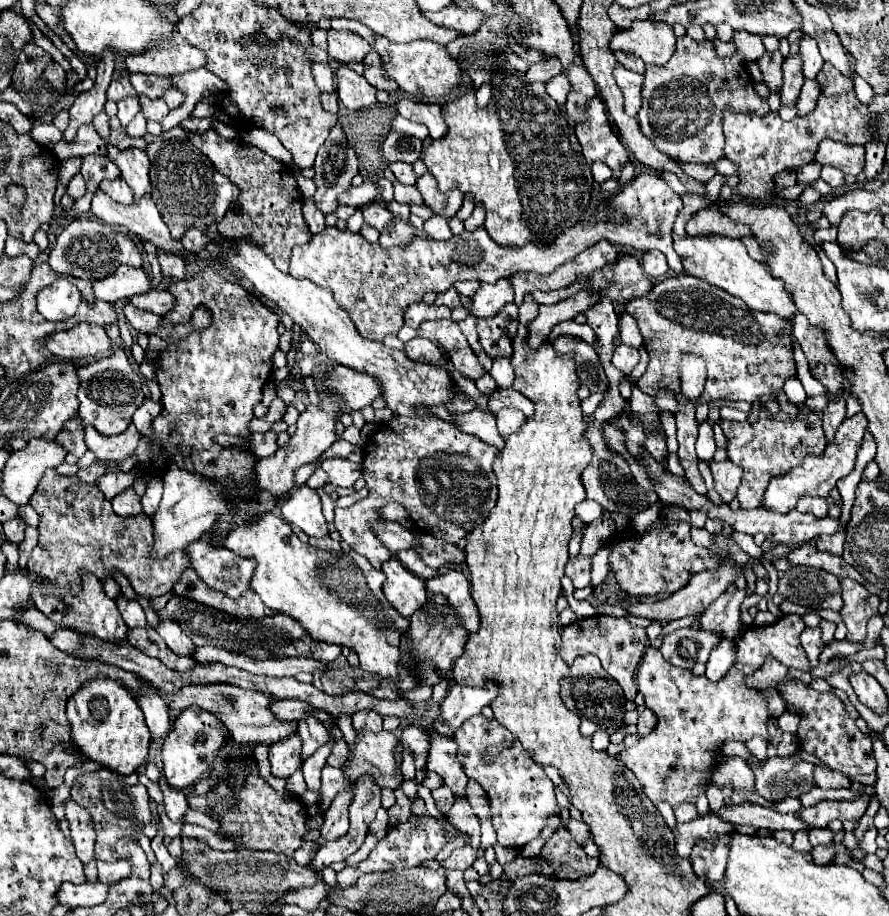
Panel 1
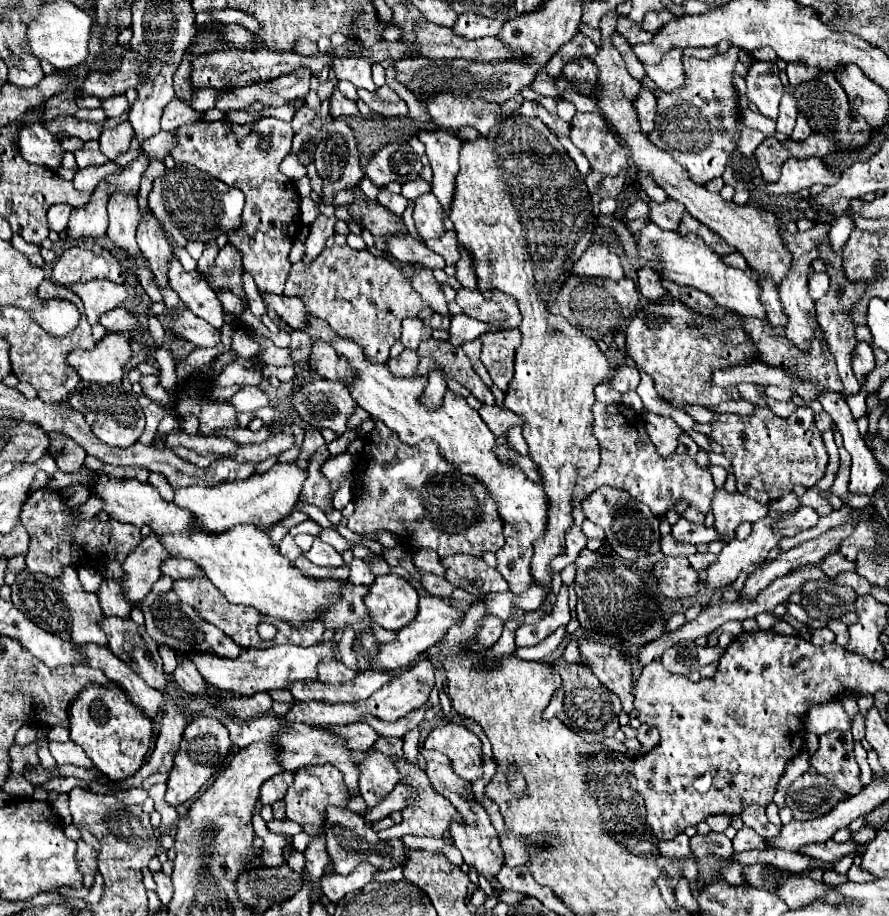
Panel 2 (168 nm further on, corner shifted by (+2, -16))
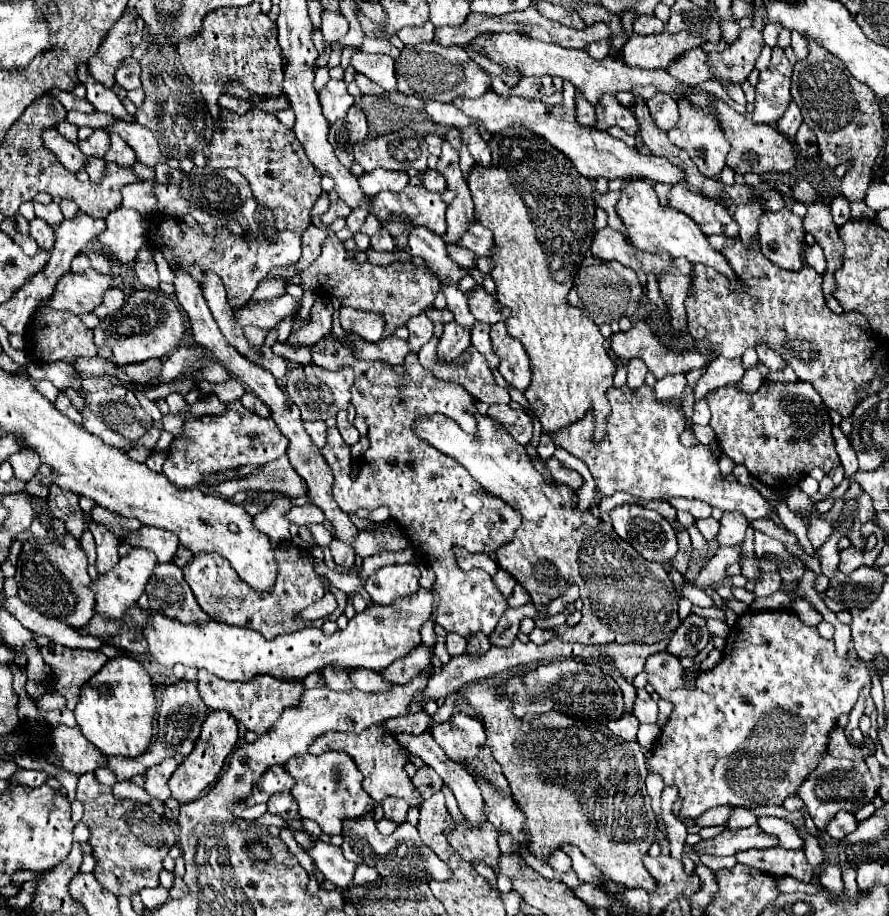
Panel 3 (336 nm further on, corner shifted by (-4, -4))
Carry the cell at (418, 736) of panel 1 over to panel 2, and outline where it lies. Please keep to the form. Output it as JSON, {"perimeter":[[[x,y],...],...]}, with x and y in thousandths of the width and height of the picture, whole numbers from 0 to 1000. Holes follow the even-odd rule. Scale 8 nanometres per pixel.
{"perimeter":[[[472,817],[472,823],[479,830],[479,841],[477,843],[479,843],[486,860],[493,867],[497,867],[502,873],[506,873],[522,895],[531,897],[533,891],[529,886],[529,878],[524,876],[524,871],[520,871],[524,865],[531,865],[529,854],[515,849],[508,843],[506,830],[499,823],[495,823],[490,819],[479,819],[479,817]]]}

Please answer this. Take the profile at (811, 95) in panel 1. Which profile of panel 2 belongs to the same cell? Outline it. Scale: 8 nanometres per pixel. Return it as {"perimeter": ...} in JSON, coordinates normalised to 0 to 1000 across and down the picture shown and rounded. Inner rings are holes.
{"perimeter":[[[898,127],[898,131],[895,131],[895,140],[893,140],[893,144],[891,144],[891,153],[904,153],[904,151],[909,151],[911,148],[911,144],[913,144],[913,140],[909,138],[909,131],[907,131],[907,127]]]}

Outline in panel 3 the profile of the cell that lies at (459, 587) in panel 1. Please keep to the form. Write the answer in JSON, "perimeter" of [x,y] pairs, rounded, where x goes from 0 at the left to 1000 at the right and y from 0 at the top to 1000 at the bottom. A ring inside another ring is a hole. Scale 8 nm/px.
{"perimeter":[[[472,642],[466,651],[448,655],[448,659],[427,662],[416,659],[409,668],[403,668],[389,688],[380,688],[373,694],[364,694],[360,686],[342,686],[328,692],[310,694],[308,699],[297,699],[290,690],[281,686],[268,686],[245,679],[227,681],[205,681],[202,677],[191,677],[182,668],[169,668],[169,677],[162,683],[162,697],[171,718],[193,729],[196,725],[207,725],[211,729],[232,729],[236,736],[250,742],[274,745],[286,736],[301,734],[310,740],[340,742],[351,736],[355,729],[369,725],[391,727],[391,729],[414,729],[430,734],[443,721],[457,716],[472,703],[472,683],[484,677],[488,664],[488,651]]]}

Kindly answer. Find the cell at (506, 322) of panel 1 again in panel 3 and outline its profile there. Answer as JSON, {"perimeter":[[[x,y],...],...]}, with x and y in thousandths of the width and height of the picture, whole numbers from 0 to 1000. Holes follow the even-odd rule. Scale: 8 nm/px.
{"perimeter":[[[567,352],[553,354],[551,367],[553,367],[558,386],[562,389],[562,400],[560,400],[562,408],[576,424],[592,428],[592,424],[596,421],[598,406],[596,406],[596,391],[589,382],[587,373],[571,367]]]}

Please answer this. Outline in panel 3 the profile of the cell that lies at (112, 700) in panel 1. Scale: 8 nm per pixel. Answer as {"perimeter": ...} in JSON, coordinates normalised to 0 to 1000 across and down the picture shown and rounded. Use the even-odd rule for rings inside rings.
{"perimeter":[[[135,714],[121,721],[99,742],[99,747],[92,749],[92,758],[83,779],[97,808],[101,808],[117,825],[153,828],[162,823],[169,812],[173,775],[175,760],[171,740],[153,718]]]}

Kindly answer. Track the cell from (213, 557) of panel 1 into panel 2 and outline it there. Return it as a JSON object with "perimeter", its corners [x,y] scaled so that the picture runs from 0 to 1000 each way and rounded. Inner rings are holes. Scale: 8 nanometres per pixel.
{"perimeter":[[[191,609],[182,616],[182,624],[187,629],[191,629],[193,633],[216,633],[216,629],[229,629],[225,624],[225,620],[220,620],[220,616],[216,616],[216,611],[198,611]]]}

